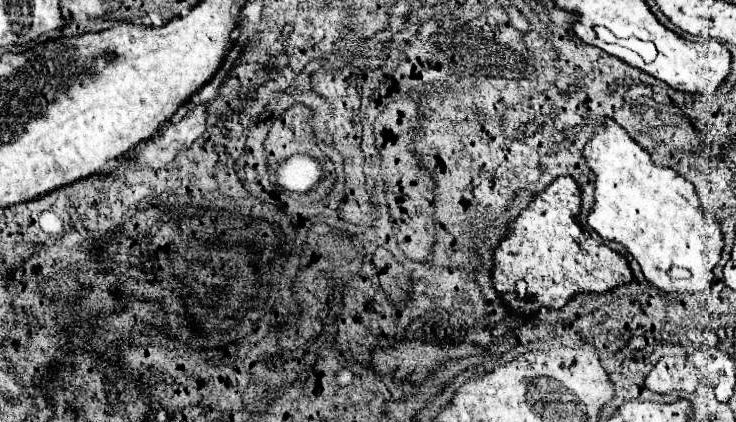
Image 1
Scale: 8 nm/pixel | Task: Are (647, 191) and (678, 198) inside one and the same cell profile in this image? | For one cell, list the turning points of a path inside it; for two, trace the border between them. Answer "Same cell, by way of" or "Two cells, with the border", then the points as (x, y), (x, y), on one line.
Same cell, by way of (662, 185)

